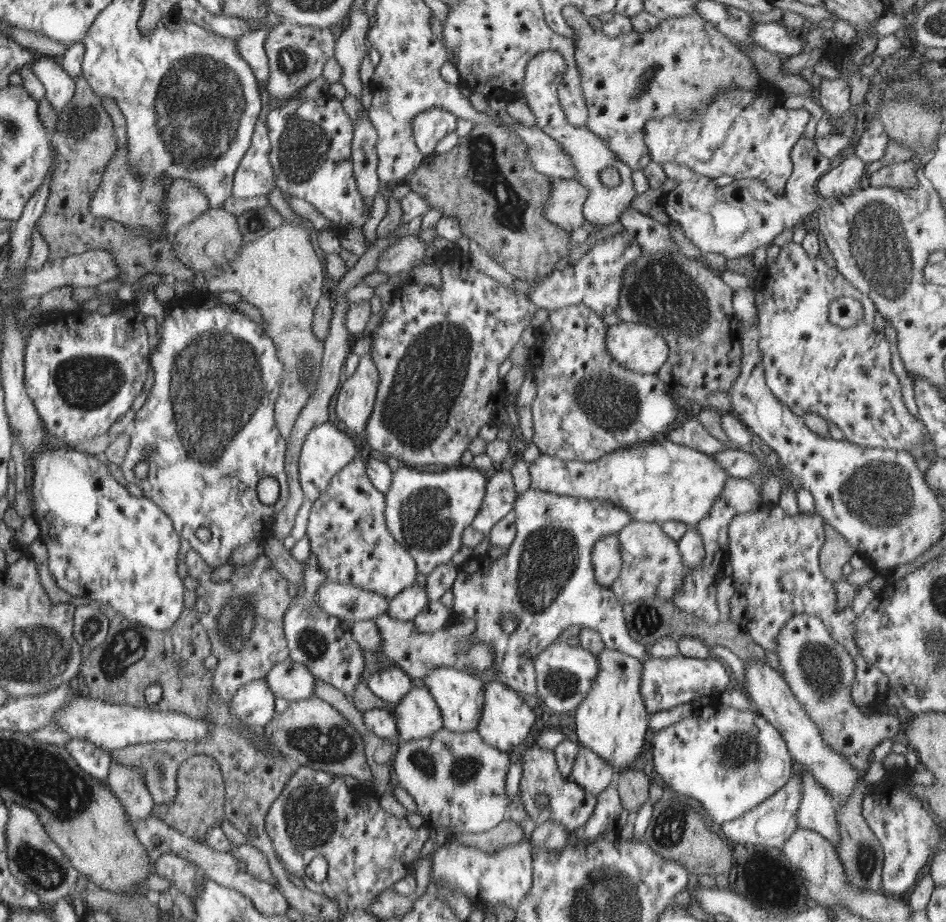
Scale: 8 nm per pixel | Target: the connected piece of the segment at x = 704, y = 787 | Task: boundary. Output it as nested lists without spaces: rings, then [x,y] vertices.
[[[721,702],[718,703],[716,708],[710,708],[706,706],[698,712],[692,711],[690,716],[684,717],[682,720],[679,720],[673,725],[667,726],[662,730],[655,731],[652,738],[652,762],[654,762],[654,768],[660,776],[661,781],[663,782],[663,787],[671,788],[675,790],[679,795],[685,798],[694,798],[702,804],[702,808],[706,810],[707,818],[709,822],[714,821],[718,825],[723,825],[726,822],[735,820],[746,814],[749,810],[752,810],[755,806],[758,806],[761,802],[764,802],[767,798],[770,798],[775,792],[778,792],[794,775],[794,770],[796,769],[796,763],[794,762],[789,750],[787,749],[787,744],[782,738],[778,729],[766,720],[759,712],[755,709],[749,711],[742,711],[732,706],[723,705]]]

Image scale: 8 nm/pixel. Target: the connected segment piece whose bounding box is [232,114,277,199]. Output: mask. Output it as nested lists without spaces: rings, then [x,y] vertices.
[[[260,114],[258,120],[256,120],[255,130],[251,139],[250,148],[246,151],[243,159],[240,161],[233,178],[232,195],[236,198],[254,198],[255,196],[268,195],[274,186],[277,185],[276,171],[270,162],[270,142],[268,140],[268,127],[266,127],[266,118],[264,114]]]

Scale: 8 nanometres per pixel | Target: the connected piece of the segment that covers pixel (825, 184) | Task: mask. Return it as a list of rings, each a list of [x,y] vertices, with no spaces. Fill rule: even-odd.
[[[850,155],[830,172],[818,179],[817,193],[822,198],[840,198],[851,196],[854,191],[862,188],[860,178],[866,169],[865,162],[856,155]]]

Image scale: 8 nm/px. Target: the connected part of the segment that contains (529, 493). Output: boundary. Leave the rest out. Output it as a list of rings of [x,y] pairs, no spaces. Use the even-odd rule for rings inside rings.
[[[531,486],[526,492],[515,496],[513,511],[517,533],[508,553],[499,560],[492,560],[491,566],[488,566],[490,570],[484,572],[480,570],[477,561],[469,559],[458,566],[457,578],[452,588],[453,614],[462,615],[466,619],[476,619],[477,629],[473,636],[475,641],[486,643],[495,652],[495,664],[492,667],[497,672],[494,682],[514,690],[518,696],[536,696],[536,657],[547,646],[556,642],[564,630],[574,625],[598,632],[606,649],[629,654],[644,662],[648,657],[644,643],[636,642],[630,636],[624,620],[623,605],[616,600],[611,588],[597,584],[591,560],[592,547],[598,540],[611,534],[618,535],[632,521],[629,512],[611,502],[565,497],[545,493]],[[506,615],[512,615],[518,621],[518,629],[511,633],[506,633],[500,626],[502,617]]]

